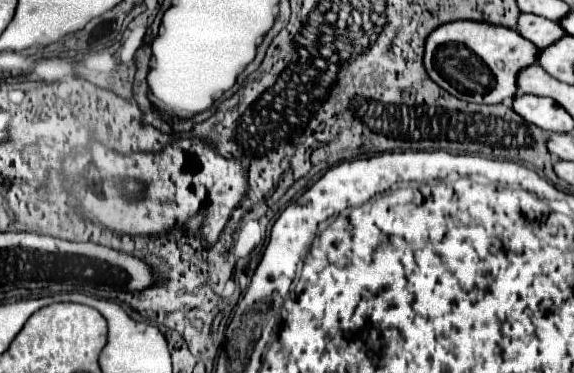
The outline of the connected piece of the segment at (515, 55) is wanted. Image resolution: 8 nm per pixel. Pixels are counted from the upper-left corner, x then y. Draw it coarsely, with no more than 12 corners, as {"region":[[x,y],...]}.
{"region":[[452,21],[424,45],[456,99],[500,103],[538,49],[514,29]]}

